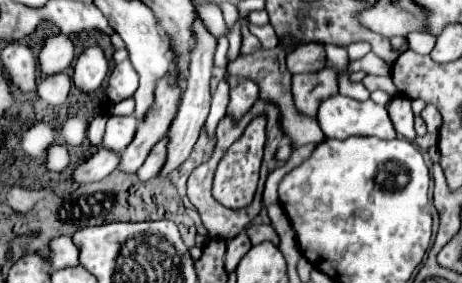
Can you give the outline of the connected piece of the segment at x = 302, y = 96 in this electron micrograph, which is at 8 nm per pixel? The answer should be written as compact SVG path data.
M325 67L317 73L293 75L293 101L301 115L315 117L321 101L337 93L337 71L333 67Z

